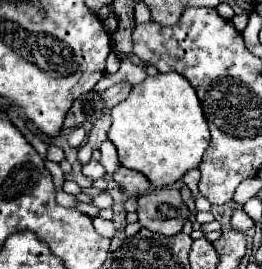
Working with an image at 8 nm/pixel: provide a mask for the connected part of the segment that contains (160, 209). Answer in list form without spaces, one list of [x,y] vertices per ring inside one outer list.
[[[160,188],[138,198],[138,222],[152,232],[174,236],[188,216],[190,210],[176,188]]]

